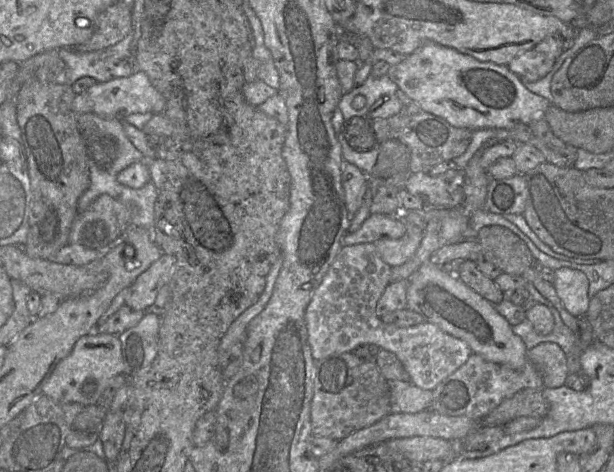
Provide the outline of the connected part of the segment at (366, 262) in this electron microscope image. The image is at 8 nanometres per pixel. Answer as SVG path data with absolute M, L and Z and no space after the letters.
M374 243L342 246L305 311L312 356L318 361L332 354L352 352L362 344L375 344L380 349L388 350L397 356L408 372L411 383L421 389L433 391L443 380L464 365L473 352L466 342L444 332L431 322L424 321L411 327L397 327L381 321L376 314L376 307L390 283L391 271L392 267L382 260Z

